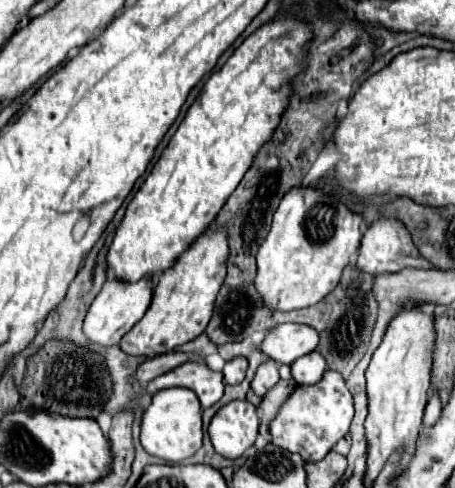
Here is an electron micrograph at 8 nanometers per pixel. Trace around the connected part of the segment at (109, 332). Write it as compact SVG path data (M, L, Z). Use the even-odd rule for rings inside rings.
M108 279L102 285L102 291L96 295L94 303L90 305L90 311L84 319L86 337L100 345L106 345L106 347L120 343L124 333L128 333L144 317L148 305L150 305L150 299L152 299L152 287L154 287L154 279L142 279L136 283Z

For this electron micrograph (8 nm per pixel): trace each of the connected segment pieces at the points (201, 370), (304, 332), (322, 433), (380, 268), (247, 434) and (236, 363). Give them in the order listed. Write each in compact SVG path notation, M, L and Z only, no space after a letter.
M184 363L148 383L148 387L145 388L146 395L143 397L143 401L146 400L146 406L150 404L156 391L168 389L168 387L188 387L196 391L204 409L220 401L220 397L224 395L224 381L220 371L212 371L204 363Z
M284 323L270 329L258 349L276 359L276 363L294 363L298 357L314 351L318 345L318 333L308 325L294 325Z
M328 369L314 385L298 385L288 401L282 405L276 419L270 423L272 443L286 451L298 453L304 461L320 461L324 455L348 433L354 417L352 393L348 391L342 375Z
M380 217L376 219L364 233L362 245L360 245L360 255L356 259L358 269L370 275L380 275L384 271L400 271L404 267L420 267L420 269L432 269L432 263L428 263L412 243L410 231L394 217Z
M232 401L224 405L210 421L210 441L226 459L238 459L250 449L258 435L258 415L250 401Z
M236 357L236 359L230 359L226 361L224 365L224 381L228 385L236 385L236 383L242 383L244 381L244 375L246 375L246 369L248 369L248 361L244 357Z

